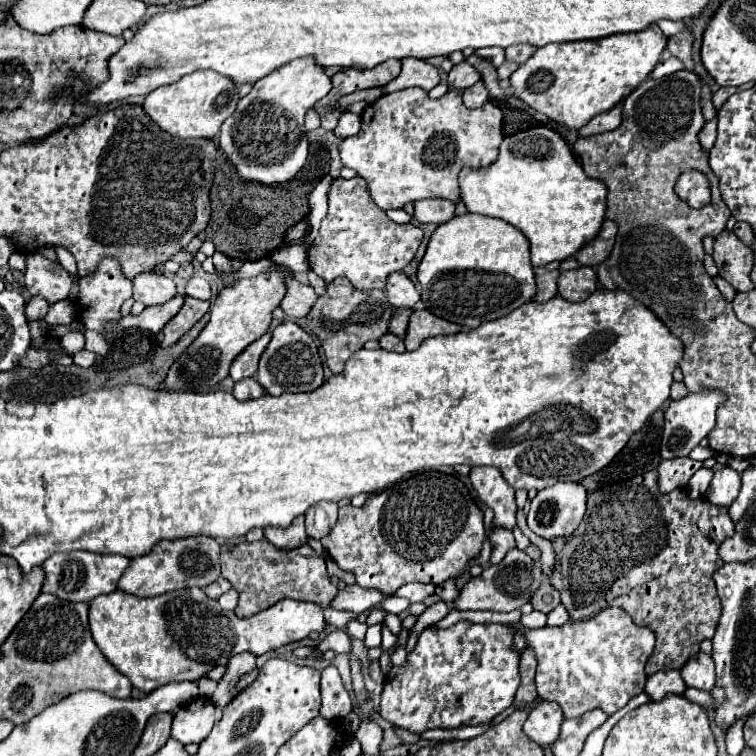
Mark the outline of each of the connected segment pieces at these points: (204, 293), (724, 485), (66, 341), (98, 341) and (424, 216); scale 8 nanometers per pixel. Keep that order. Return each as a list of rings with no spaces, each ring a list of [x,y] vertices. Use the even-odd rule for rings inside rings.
[[[191,278],[187,282],[185,290],[187,290],[187,296],[191,296],[191,298],[199,298],[199,300],[211,298],[211,288],[209,288],[207,280],[203,280],[203,278]]]
[[[725,466],[723,470],[715,472],[705,498],[715,506],[729,508],[733,504],[735,496],[739,494],[739,488],[741,488],[741,476],[735,470],[731,470],[729,466]]]
[[[67,332],[63,338],[61,338],[61,344],[63,344],[63,350],[69,352],[69,354],[75,354],[79,350],[83,350],[83,334],[81,332]]]
[[[85,332],[85,350],[89,350],[89,352],[95,352],[97,356],[105,356],[107,354],[107,350],[109,350],[109,346],[107,346],[107,342],[103,340],[103,336],[99,336],[99,332]]]
[[[427,198],[415,202],[415,218],[419,222],[443,224],[455,216],[455,204],[443,198]]]

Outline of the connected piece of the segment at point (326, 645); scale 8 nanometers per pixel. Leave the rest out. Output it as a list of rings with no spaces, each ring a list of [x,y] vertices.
[[[335,630],[335,632],[331,632],[329,636],[325,636],[323,638],[323,642],[317,646],[317,650],[319,652],[325,652],[325,650],[335,650],[337,654],[345,654],[345,652],[349,652],[349,636],[347,636],[347,632],[343,632],[343,630]]]

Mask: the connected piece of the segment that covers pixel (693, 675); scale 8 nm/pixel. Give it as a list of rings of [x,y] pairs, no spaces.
[[[699,652],[699,656],[693,656],[689,660],[687,666],[683,666],[681,670],[683,674],[683,680],[687,686],[691,688],[699,688],[699,690],[705,690],[705,692],[711,692],[715,688],[715,664],[711,660],[711,656]]]

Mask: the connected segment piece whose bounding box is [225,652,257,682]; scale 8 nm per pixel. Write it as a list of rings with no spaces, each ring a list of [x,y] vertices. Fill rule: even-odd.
[[[249,652],[233,656],[233,658],[229,660],[229,674],[225,676],[227,682],[235,682],[235,680],[239,678],[239,674],[245,674],[245,672],[253,670],[253,668],[255,668],[255,660],[257,660],[257,658],[255,658],[253,654],[249,654]]]

